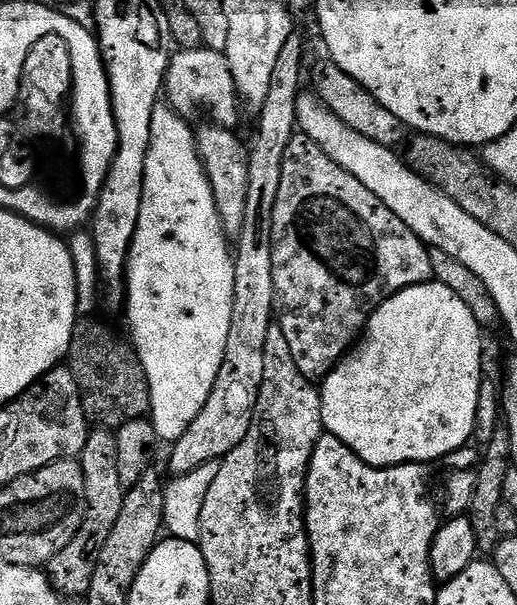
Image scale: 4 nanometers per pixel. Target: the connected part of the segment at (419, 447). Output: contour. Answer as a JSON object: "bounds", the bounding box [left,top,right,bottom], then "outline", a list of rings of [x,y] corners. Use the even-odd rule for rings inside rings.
{"bounds":[319,282,484,468],"outline":[[[437,282],[415,284],[413,288],[404,288],[395,292],[389,300],[382,302],[372,311],[368,324],[358,343],[348,355],[324,377],[319,385],[320,401],[322,402],[322,422],[327,435],[338,438],[358,458],[362,458],[375,468],[392,468],[395,464],[428,464],[432,460],[443,461],[452,451],[465,447],[473,439],[476,431],[476,411],[478,410],[478,394],[480,381],[484,372],[484,344],[480,341],[482,327],[475,321],[470,309],[458,298],[457,294],[446,285]]]}

